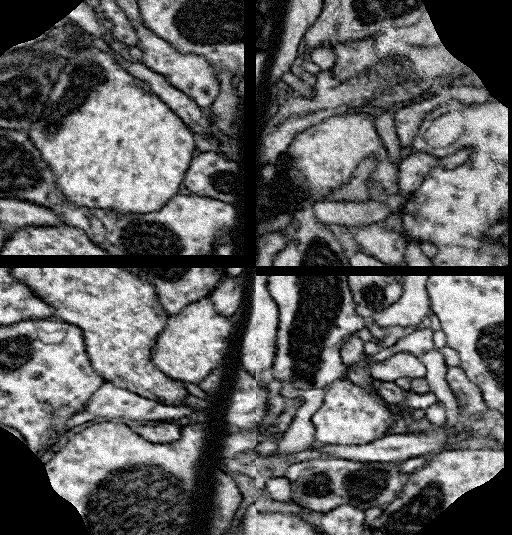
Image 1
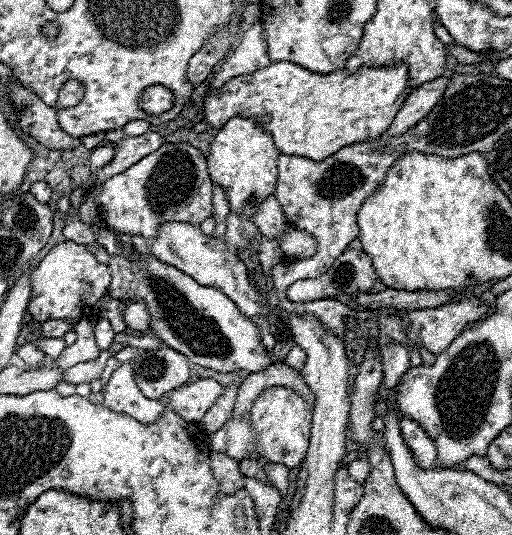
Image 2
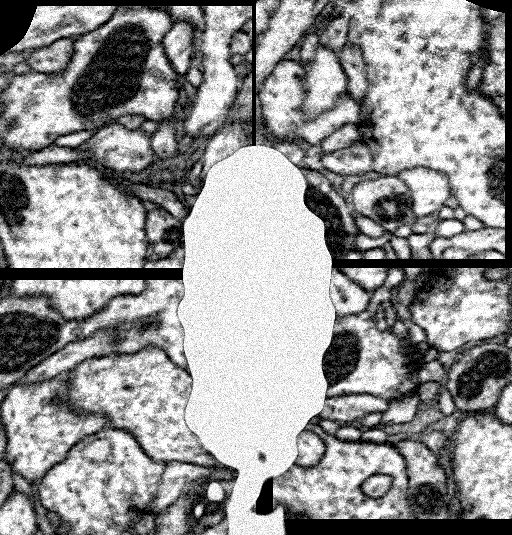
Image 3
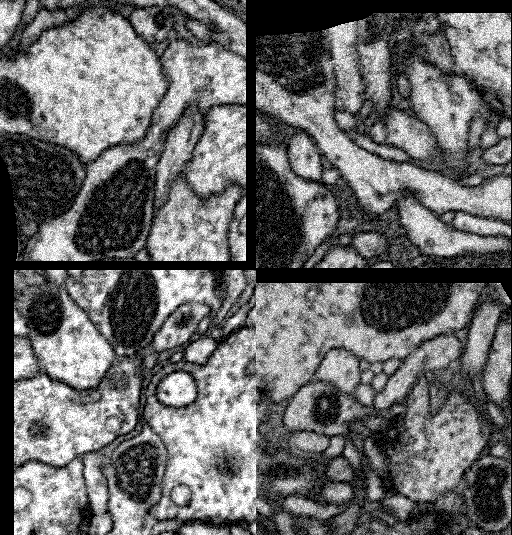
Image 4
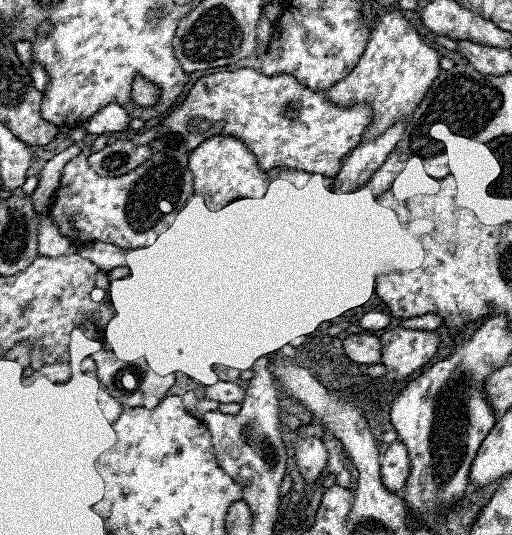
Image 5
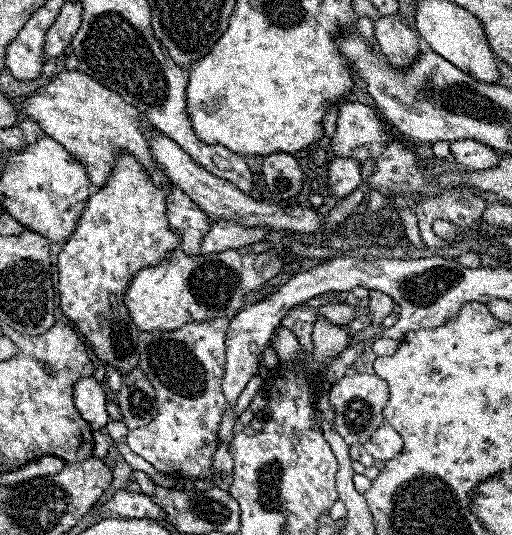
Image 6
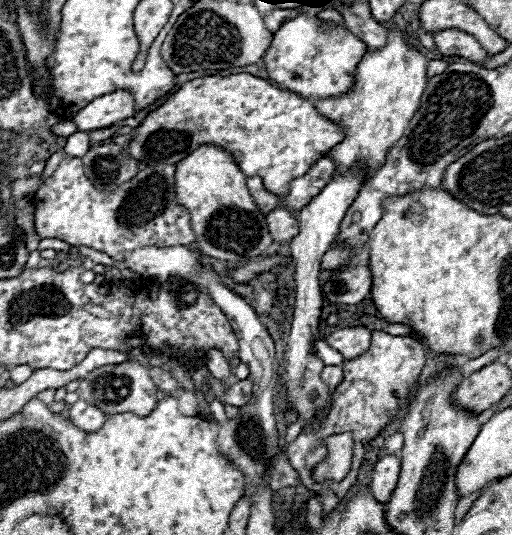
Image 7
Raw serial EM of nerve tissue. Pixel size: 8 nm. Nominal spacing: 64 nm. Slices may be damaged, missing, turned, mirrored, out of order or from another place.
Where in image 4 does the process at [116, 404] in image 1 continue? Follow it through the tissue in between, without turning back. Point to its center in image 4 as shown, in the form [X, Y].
[97, 494]

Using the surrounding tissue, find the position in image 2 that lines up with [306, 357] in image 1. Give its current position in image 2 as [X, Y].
[147, 276]

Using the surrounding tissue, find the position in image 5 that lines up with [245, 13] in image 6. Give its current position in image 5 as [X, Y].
[508, 232]

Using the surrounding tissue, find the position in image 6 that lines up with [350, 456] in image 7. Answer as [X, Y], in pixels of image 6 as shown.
[453, 192]

